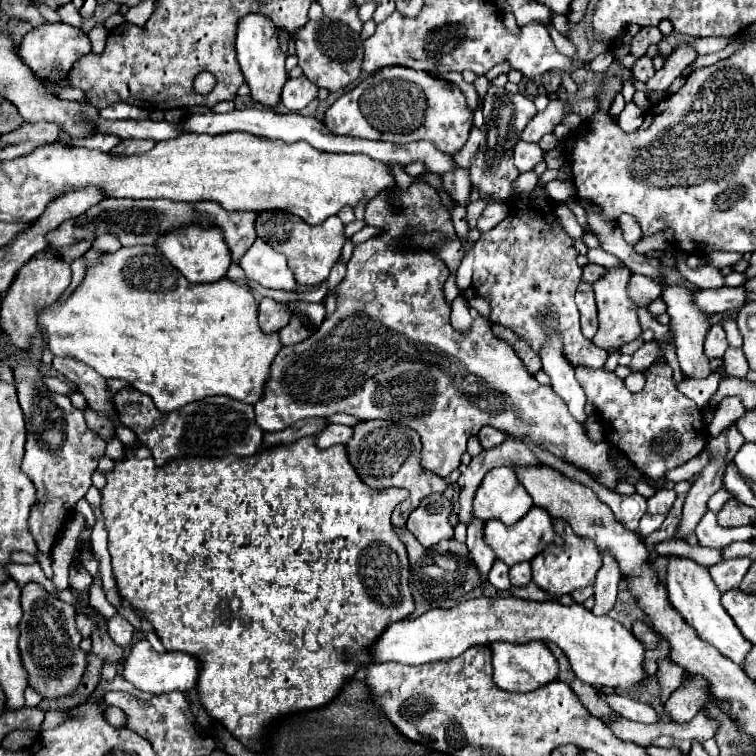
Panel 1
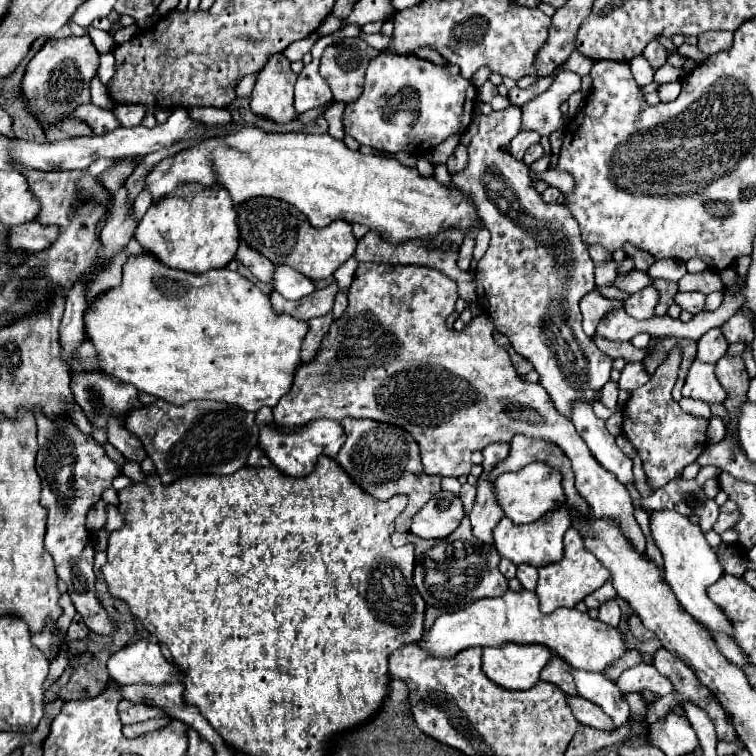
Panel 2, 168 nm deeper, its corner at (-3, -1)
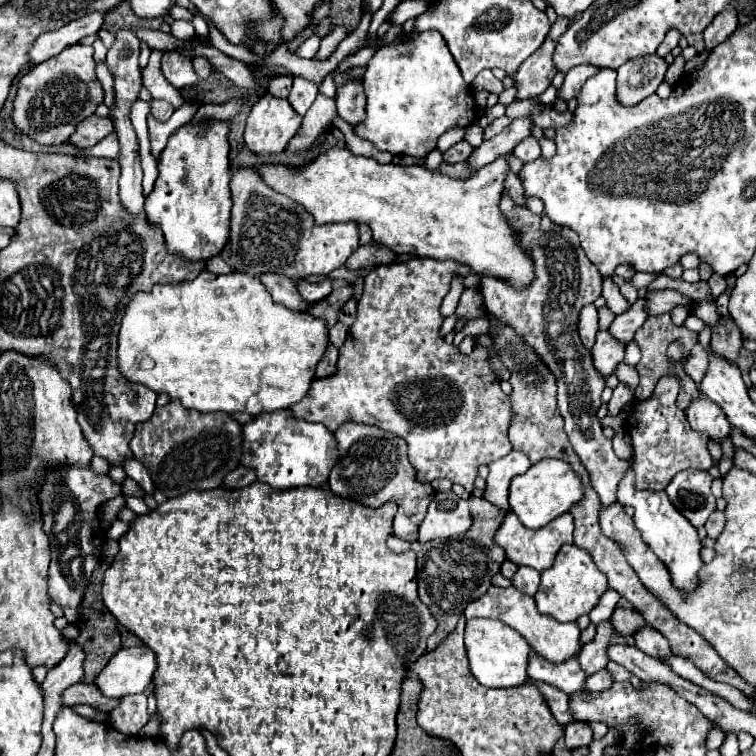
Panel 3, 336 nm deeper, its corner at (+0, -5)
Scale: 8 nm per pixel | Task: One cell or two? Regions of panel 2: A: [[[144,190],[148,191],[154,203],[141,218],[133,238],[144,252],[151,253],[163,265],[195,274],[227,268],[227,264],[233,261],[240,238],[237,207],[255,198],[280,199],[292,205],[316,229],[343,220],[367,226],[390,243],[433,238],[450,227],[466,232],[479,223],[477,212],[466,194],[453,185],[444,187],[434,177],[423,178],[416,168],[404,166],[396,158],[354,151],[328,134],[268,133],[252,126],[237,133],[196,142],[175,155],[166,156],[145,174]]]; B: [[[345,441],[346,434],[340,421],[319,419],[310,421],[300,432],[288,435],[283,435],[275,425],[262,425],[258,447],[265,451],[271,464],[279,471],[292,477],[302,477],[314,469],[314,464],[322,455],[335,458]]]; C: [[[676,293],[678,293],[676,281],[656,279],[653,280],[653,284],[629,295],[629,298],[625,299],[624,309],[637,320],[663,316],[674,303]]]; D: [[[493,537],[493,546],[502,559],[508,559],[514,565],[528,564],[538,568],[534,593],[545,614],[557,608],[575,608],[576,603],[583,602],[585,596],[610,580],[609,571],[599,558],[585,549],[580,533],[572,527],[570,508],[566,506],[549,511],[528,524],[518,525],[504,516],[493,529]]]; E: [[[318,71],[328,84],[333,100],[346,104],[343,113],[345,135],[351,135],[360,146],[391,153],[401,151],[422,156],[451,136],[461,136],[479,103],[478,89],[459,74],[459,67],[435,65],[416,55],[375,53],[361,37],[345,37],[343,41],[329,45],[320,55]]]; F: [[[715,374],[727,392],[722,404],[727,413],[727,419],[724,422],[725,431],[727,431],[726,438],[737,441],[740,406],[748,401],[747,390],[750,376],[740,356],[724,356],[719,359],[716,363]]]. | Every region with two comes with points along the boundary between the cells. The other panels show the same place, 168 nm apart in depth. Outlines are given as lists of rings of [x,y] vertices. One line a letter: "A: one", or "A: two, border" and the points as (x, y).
A: two, border (154, 202), (177, 186), (200, 183), (222, 186), (236, 207)
B: one
C: two, border (653, 283), (659, 295), (654, 308), (655, 315)
D: two, border (571, 525), (563, 534), (563, 556), (554, 562), (537, 567)
E: two, border (375, 53), (367, 62), (362, 91), (356, 98), (346, 104)
F: one

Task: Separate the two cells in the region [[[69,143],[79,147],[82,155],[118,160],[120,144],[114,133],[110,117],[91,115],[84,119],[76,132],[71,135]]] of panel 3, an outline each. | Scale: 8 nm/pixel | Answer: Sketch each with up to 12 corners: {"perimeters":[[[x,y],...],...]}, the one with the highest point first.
{"perimeters":[[[110,117],[84,119],[69,143],[80,150],[94,147],[114,132]],[[116,133],[104,137],[82,155],[118,160]]]}

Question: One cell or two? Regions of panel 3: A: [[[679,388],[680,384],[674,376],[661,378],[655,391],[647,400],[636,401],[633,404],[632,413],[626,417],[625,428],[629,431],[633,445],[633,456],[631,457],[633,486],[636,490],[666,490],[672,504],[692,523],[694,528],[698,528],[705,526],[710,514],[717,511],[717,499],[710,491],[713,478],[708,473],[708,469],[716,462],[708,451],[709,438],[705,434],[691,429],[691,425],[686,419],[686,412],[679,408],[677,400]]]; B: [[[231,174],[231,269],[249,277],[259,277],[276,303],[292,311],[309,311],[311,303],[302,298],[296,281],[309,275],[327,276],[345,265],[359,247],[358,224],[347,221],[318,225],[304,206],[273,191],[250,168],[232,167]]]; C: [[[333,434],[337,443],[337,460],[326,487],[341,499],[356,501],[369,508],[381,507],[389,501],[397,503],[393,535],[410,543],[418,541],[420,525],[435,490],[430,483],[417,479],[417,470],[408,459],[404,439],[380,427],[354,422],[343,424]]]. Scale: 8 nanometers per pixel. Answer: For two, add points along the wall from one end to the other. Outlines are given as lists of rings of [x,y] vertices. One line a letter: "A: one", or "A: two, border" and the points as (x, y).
A: two, border (707, 471), (696, 468), (684, 468), (671, 479), (665, 489)
B: two, border (259, 277), (264, 273), (277, 273), (284, 274), (295, 281)
C: one

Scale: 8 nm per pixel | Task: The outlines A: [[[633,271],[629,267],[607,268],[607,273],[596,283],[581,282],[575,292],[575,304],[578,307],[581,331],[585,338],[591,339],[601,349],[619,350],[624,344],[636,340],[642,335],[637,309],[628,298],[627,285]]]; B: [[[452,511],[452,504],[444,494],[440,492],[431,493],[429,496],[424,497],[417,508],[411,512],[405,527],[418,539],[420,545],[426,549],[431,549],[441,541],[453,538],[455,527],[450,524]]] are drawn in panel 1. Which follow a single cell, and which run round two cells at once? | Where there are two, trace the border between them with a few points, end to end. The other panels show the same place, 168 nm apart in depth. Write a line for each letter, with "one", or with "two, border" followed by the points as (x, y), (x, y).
A: two, border (593, 285), (592, 289), (597, 309), (597, 328), (591, 338)
B: one

